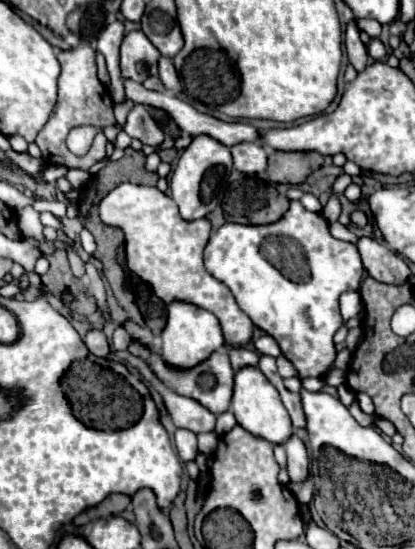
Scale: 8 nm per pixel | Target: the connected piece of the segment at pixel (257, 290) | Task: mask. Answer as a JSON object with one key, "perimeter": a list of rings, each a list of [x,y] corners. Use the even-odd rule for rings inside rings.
{"perimeter":[[[292,200],[290,202],[290,208],[288,208],[288,212],[278,220],[278,222],[272,222],[272,224],[266,224],[266,226],[252,226],[252,224],[236,224],[236,222],[226,222],[226,224],[222,224],[218,230],[214,230],[212,234],[210,234],[210,242],[208,242],[208,246],[206,246],[206,250],[204,250],[204,268],[216,278],[216,280],[220,280],[222,284],[226,284],[228,288],[230,288],[230,292],[234,294],[234,298],[236,298],[236,302],[238,302],[238,306],[250,316],[250,320],[260,328],[260,330],[264,330],[266,334],[270,334],[270,336],[274,336],[276,338],[276,342],[280,344],[280,350],[282,350],[282,354],[294,364],[294,368],[298,370],[298,374],[300,374],[300,378],[308,378],[308,376],[326,376],[326,372],[328,372],[328,368],[332,366],[332,362],[334,362],[334,358],[336,358],[336,350],[334,350],[334,342],[332,342],[332,336],[336,334],[336,330],[342,326],[342,316],[340,316],[340,294],[344,292],[344,290],[354,290],[354,288],[360,288],[360,282],[362,282],[362,274],[364,274],[364,270],[362,270],[362,262],[360,262],[360,258],[358,258],[358,250],[354,250],[354,244],[350,244],[350,242],[344,242],[344,240],[336,240],[332,234],[330,234],[330,230],[328,230],[328,222],[326,222],[326,218],[322,216],[322,214],[316,214],[316,212],[308,212],[298,200]],[[270,234],[294,234],[294,238],[298,240],[298,244],[302,246],[302,248],[308,248],[308,258],[306,258],[306,254],[302,252],[302,248],[298,248],[298,244],[296,244],[296,240],[288,240],[288,238],[266,238],[266,236],[270,236]],[[262,242],[264,242],[264,254],[270,258],[270,262],[282,272],[278,272],[268,260],[266,260],[266,256],[260,252],[260,246],[262,246]]]}

